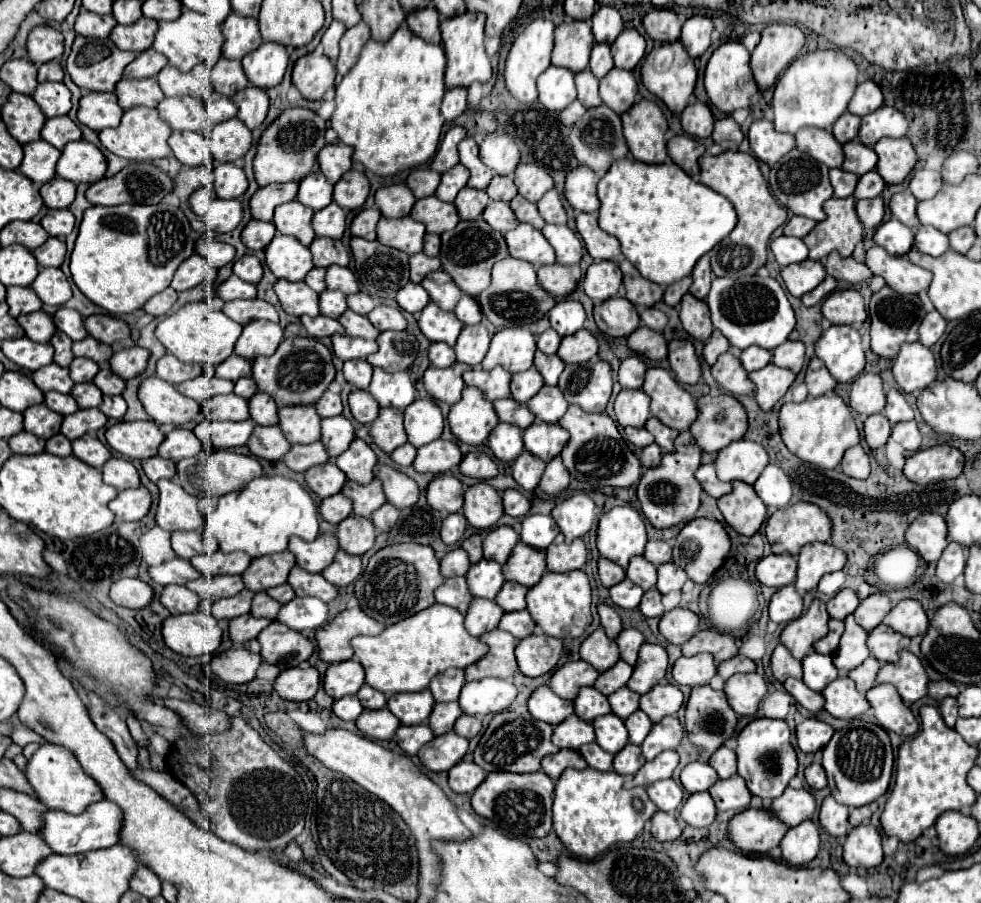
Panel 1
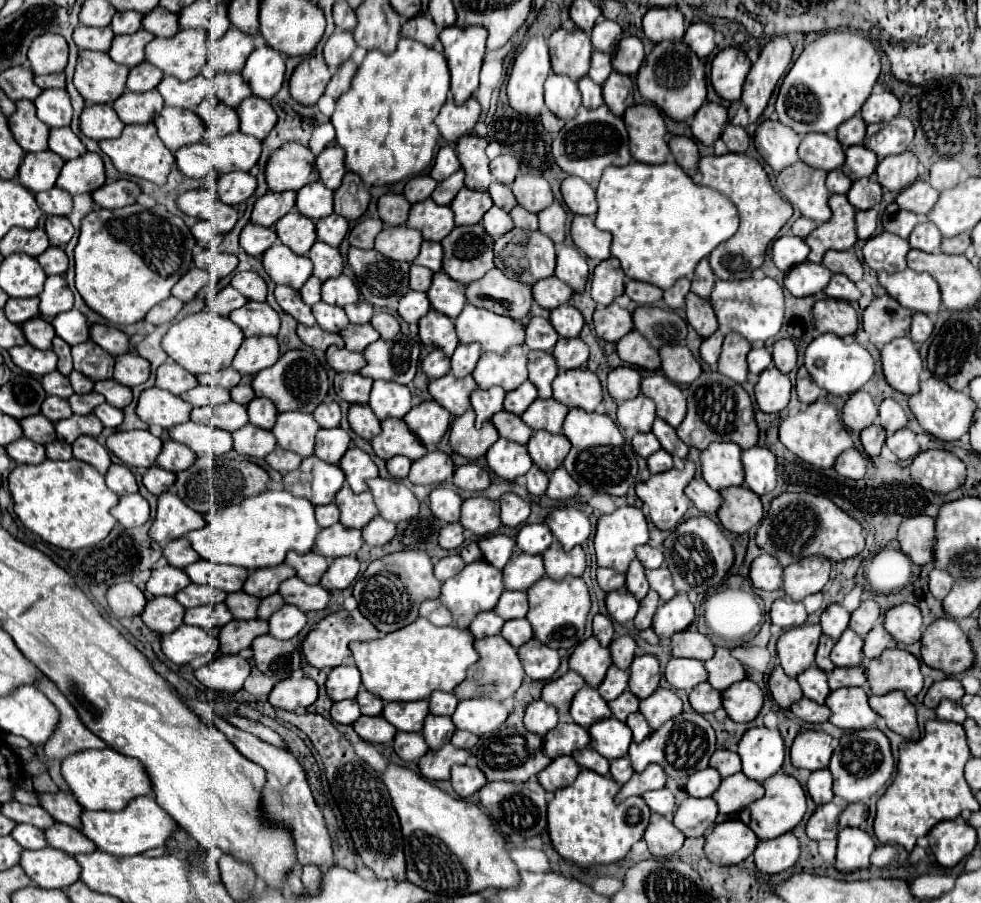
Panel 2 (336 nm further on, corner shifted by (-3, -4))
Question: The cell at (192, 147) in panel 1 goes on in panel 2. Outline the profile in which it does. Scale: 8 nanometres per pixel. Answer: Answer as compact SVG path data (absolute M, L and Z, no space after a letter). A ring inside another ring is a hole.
M194 143L194 145L184 145L176 153L176 165L186 177L206 177L212 169L212 153L206 143Z

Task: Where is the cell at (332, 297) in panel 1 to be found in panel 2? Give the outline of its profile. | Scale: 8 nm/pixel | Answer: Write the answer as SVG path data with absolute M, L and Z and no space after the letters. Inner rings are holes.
M324 301L316 303L316 305L312 307L312 313L314 313L318 325L320 325L324 331L330 331L330 333L340 333L340 331L350 323L342 307L338 307L338 305L328 305L328 303L324 303Z

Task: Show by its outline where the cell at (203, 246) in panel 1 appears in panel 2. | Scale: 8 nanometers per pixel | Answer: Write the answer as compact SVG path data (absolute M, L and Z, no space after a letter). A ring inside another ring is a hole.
M207 247L198 255L194 255L194 265L200 269L206 269L206 273L210 273L208 281L211 281L211 285L214 287L213 284L216 286L217 281L230 275L238 267L238 257Z

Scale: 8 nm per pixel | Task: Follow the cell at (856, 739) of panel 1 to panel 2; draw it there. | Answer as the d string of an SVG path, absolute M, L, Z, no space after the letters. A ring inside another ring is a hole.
M880 729L848 731L846 735L840 737L840 743L832 753L828 769L834 777L834 795L842 797L846 803L866 801L872 795L876 795L880 789L884 789L886 781L894 771L890 741Z

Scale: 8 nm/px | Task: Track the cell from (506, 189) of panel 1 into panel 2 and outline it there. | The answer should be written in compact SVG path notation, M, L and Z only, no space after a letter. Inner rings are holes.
M492 183L492 185L488 187L488 193L490 193L494 205L500 207L500 209L504 209L504 211L512 211L512 209L518 205L514 193L510 191L510 187L506 187L506 185L502 185L502 183Z

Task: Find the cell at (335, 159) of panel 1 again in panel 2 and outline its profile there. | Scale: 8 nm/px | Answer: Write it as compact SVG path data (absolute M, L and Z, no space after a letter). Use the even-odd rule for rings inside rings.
M326 147L318 157L316 157L316 169L320 173L320 181L336 191L342 183L342 177L346 173L344 165L344 151L340 147Z

